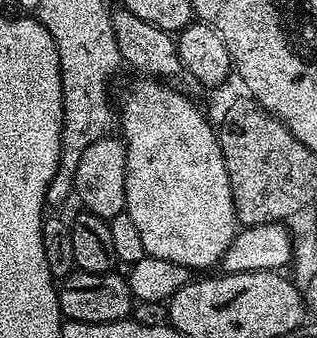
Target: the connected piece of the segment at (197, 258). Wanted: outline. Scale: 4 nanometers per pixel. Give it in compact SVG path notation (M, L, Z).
M152 78L138 79L138 84L133 84L129 88L129 93L125 96L125 101L119 104L119 124L121 120L121 132L125 142L125 153L127 154L127 182L125 183L125 212L135 222L135 227L139 229L139 235L143 238L143 246L147 256L155 258L167 258L167 262L179 262L184 268L196 270L196 268L209 268L220 265L222 256L231 246L231 242L239 231L237 222L237 211L233 205L233 195L231 194L231 182L227 178L227 166L223 158L221 143L217 141L217 132L209 125L209 120L180 92L180 87L169 82L162 82Z

